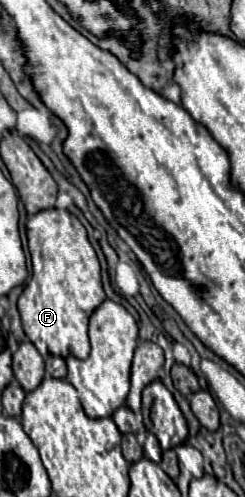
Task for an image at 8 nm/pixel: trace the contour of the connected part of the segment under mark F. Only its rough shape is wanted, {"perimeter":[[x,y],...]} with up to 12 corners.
{"perimeter":[[67,209],[29,217],[33,275],[17,301],[43,357],[85,359],[105,299]]}

